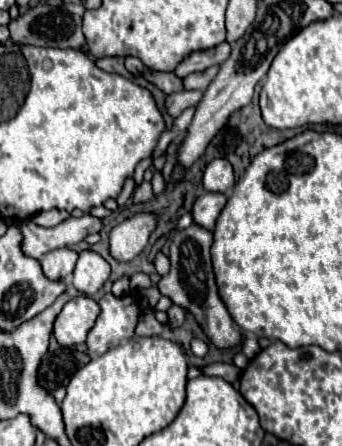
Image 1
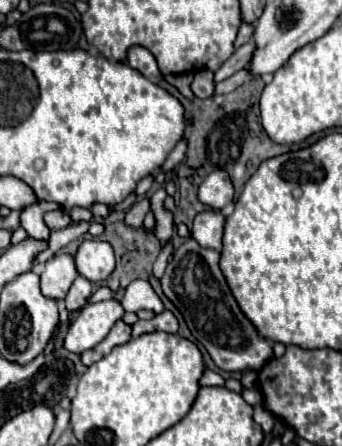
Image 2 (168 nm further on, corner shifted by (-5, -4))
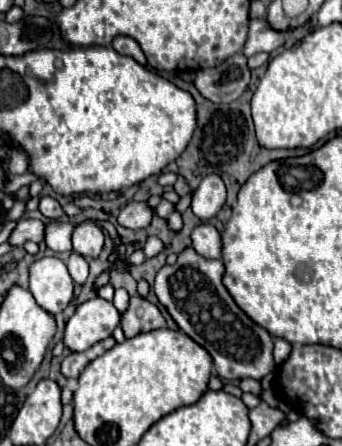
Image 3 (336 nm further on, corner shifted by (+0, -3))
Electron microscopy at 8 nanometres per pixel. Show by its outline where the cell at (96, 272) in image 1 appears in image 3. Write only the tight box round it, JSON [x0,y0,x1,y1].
[72,219,104,259]

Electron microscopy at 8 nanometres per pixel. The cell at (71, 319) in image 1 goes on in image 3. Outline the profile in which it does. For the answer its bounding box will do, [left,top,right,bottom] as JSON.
[64,297,120,351]

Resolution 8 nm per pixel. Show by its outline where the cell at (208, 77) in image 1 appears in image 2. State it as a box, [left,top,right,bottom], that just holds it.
[213,42,251,82]

